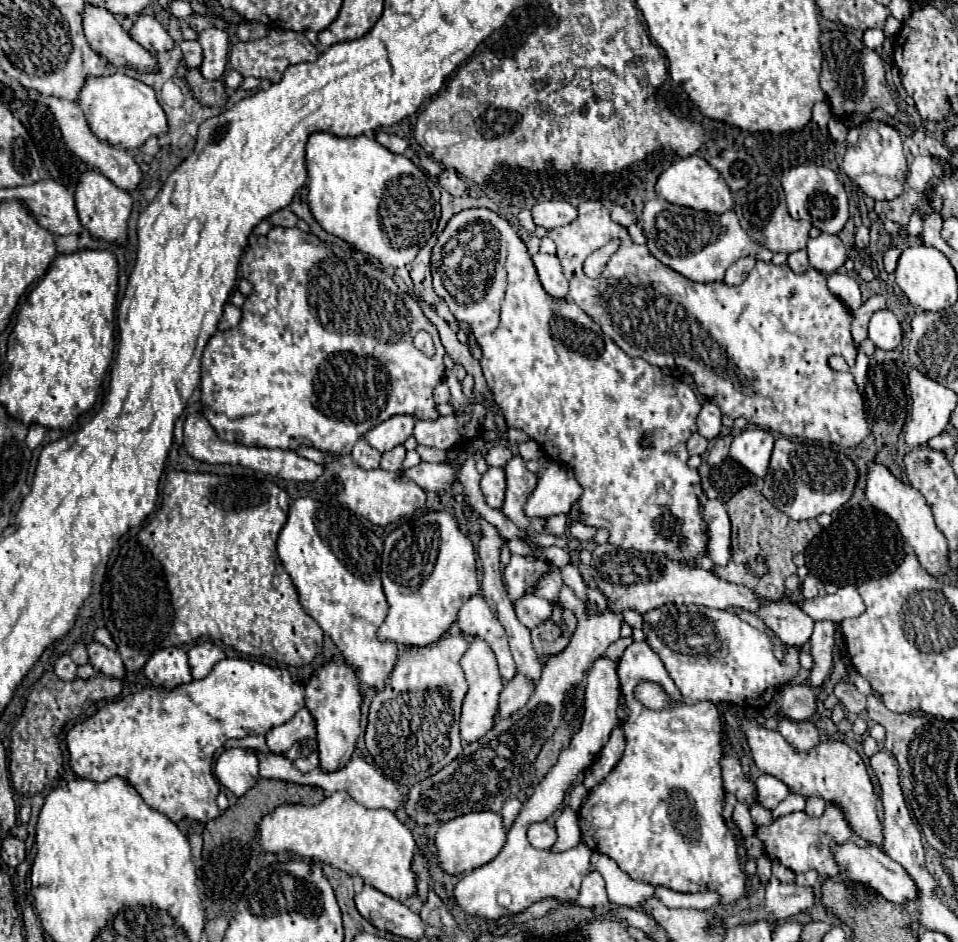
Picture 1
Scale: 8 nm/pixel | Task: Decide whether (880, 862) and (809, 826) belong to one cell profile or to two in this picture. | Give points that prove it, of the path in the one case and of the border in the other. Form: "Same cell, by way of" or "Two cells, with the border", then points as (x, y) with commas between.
Two cells, with the border (843, 872), (843, 867), (834, 857), (833, 848), (849, 842), (861, 848), (868, 847), (871, 844)

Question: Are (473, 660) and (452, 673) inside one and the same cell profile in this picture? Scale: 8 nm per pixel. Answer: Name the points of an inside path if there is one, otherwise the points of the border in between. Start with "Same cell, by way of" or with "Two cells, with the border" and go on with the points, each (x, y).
Two cells, with the border (464, 743), (460, 735), (459, 722), (461, 706), (468, 692), (468, 682), (466, 681), (460, 661), (469, 647), (468, 637)

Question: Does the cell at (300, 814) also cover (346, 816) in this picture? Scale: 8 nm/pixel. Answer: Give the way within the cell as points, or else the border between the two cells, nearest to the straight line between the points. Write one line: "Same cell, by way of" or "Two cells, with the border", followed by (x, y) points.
Same cell, by way of (335, 820)

